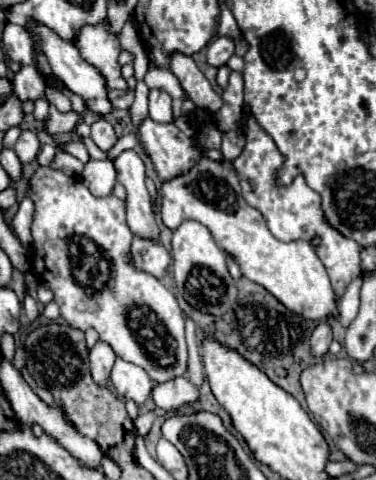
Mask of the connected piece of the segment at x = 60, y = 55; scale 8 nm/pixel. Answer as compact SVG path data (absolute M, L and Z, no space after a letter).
M36 24L36 26L34 26L34 32L40 36L40 48L42 48L42 52L46 54L46 58L48 58L48 62L50 62L50 66L52 66L52 72L54 72L58 78L62 78L62 82L70 88L70 92L78 94L78 96L86 102L86 106L88 106L90 112L100 114L100 116L110 114L110 112L112 112L112 102L110 102L110 98L108 98L108 84L106 84L104 76L100 76L100 70L98 70L98 68L92 68L92 64L88 64L88 62L80 56L78 48L76 48L74 44L64 42L62 38L58 38L58 36L56 36L54 32L50 32L48 28Z

